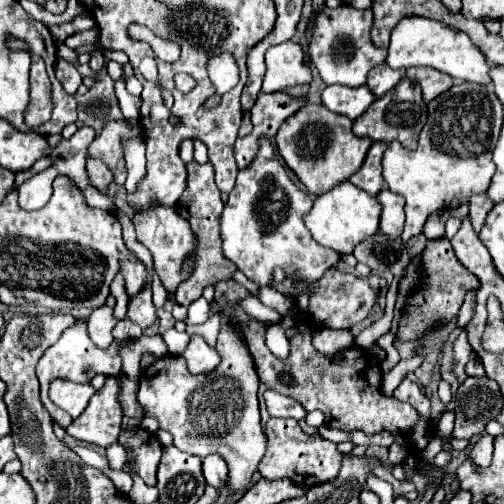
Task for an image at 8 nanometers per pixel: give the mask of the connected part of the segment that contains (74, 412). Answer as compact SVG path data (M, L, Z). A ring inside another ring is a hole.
M54 380L50 386L52 402L66 410L72 418L78 418L84 412L94 392L96 390L90 384L74 384L68 380Z

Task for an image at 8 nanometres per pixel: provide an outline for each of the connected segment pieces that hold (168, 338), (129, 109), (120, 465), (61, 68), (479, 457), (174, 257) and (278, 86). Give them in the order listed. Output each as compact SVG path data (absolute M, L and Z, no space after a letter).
M170 329L162 335L169 354L178 355L180 354L188 345L190 337L186 332L178 332L175 329Z
M116 82L116 98L118 98L118 104L122 108L122 114L124 118L134 118L138 120L140 118L140 106L142 106L142 100L138 96L132 96L126 92L126 86L124 82Z
M117 441L106 449L109 466L114 470L124 470L127 460L125 448Z
M60 58L56 62L56 78L60 80L60 84L64 86L64 90L68 94L76 94L78 86L82 84L82 76L78 74L78 70L64 58Z
M490 434L480 436L480 440L474 444L474 448L470 452L470 458L480 466L490 466L490 462L492 462L492 442L494 442L494 438Z
M160 206L156 210L144 210L138 212L134 216L134 226L136 226L136 234L140 238L140 242L152 252L154 256L154 266L156 266L156 274L162 280L162 286L168 292L174 292L178 288L180 282L184 282L186 278L190 278L192 270L184 268L186 260L194 256L196 252L196 236L190 228L190 222L184 220L174 206Z
M292 40L268 48L265 63L267 69L262 82L262 92L282 92L286 88L312 82L306 54Z

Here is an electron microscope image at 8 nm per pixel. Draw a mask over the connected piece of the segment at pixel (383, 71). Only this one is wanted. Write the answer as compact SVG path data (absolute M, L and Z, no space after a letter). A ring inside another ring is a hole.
M380 64L368 72L366 86L372 90L376 98L384 96L388 90L392 90L404 76L404 70L392 70L388 64Z

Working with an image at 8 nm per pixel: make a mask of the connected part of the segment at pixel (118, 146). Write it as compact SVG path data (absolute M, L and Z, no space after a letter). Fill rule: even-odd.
M110 120L104 124L104 130L100 136L94 138L90 144L88 154L92 158L102 158L108 168L114 172L114 180L118 184L126 182L126 164L124 164L124 146L122 142L128 138L142 138L144 130L140 126L128 126L126 120ZM120 154L122 154L122 166L120 166Z

